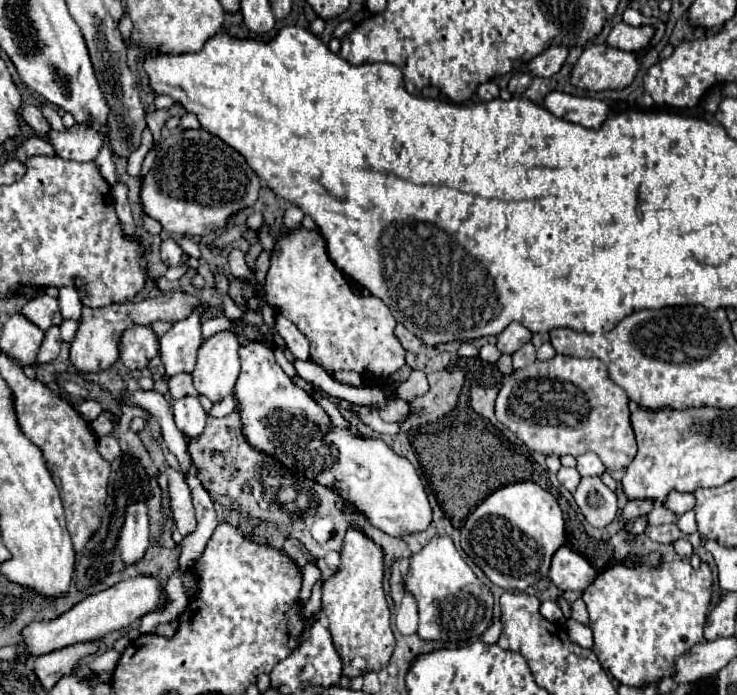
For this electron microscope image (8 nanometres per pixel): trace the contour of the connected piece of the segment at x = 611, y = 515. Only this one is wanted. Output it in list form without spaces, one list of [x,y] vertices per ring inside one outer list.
[[[598,476],[582,478],[574,492],[574,500],[586,520],[596,528],[608,526],[618,514],[616,494]]]

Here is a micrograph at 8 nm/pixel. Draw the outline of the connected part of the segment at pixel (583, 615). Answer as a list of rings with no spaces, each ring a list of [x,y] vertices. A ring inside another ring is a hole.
[[[578,598],[574,604],[572,604],[571,618],[582,624],[588,624],[588,612],[586,612],[586,604],[582,598]]]

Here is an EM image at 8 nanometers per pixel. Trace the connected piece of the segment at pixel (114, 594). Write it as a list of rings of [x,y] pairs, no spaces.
[[[136,576],[130,580],[118,582],[108,590],[90,594],[82,602],[72,606],[72,610],[66,610],[64,614],[60,614],[54,620],[40,620],[40,622],[30,622],[28,626],[24,626],[24,630],[20,632],[22,644],[26,648],[24,662],[34,660],[42,654],[78,644],[78,642],[100,640],[104,634],[114,632],[114,630],[122,630],[122,628],[130,626],[134,620],[142,618],[144,614],[156,610],[164,600],[166,598],[164,598],[162,586],[152,576]]]

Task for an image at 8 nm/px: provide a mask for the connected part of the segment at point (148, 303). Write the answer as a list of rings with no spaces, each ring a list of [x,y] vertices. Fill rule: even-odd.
[[[174,290],[174,292],[166,292],[162,296],[156,296],[156,298],[146,298],[142,302],[110,304],[110,306],[98,308],[98,310],[82,308],[80,326],[78,326],[76,336],[70,344],[70,360],[82,372],[108,370],[118,360],[118,338],[126,328],[130,328],[134,324],[152,324],[156,320],[178,322],[178,320],[188,318],[192,308],[198,304],[202,304],[198,298],[194,298],[182,290]]]

